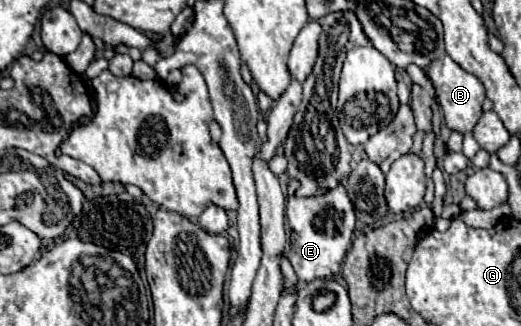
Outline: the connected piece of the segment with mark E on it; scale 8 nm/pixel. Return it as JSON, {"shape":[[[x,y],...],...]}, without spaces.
{"shape":[[[344,181],[338,183],[334,191],[326,191],[326,195],[314,197],[314,199],[300,199],[294,197],[298,183],[288,183],[288,209],[286,217],[290,223],[290,251],[288,259],[300,279],[300,283],[308,283],[314,279],[334,277],[340,271],[342,259],[346,255],[346,249],[352,243],[352,231],[354,231],[354,209],[346,195]]]}

